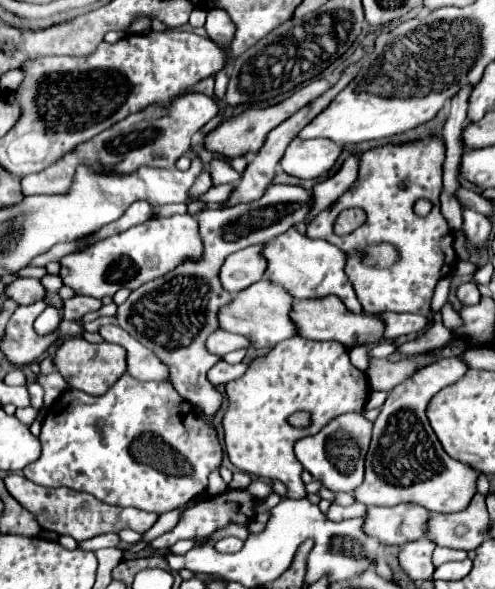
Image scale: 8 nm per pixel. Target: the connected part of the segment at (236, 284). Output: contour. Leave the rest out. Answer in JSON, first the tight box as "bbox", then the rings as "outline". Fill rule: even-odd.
{"bbox":[220,245,266,295],"outline":[[[252,245],[232,253],[226,259],[220,271],[220,281],[226,291],[236,295],[264,277],[266,259],[262,255],[262,249],[262,245]]]}

